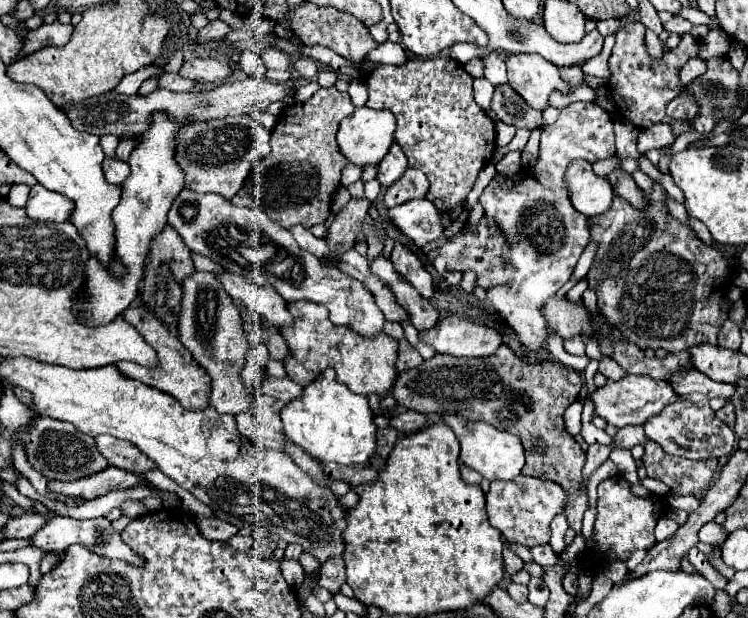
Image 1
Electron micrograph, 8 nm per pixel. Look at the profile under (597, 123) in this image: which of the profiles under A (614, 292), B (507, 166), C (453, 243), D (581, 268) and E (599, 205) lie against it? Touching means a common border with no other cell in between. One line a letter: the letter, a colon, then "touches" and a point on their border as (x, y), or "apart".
A: touches (588, 229)
B: touches (510, 174)
C: touches (502, 236)
D: touches (573, 269)
E: touches (566, 186)

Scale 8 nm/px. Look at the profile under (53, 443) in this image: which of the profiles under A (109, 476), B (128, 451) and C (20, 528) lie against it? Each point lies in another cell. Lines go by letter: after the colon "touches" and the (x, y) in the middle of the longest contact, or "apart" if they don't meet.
A: touches (79, 478)
B: touches (100, 453)
C: apart

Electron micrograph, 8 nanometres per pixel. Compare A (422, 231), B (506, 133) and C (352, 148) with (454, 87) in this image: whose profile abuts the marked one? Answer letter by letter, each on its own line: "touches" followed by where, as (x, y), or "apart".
A: touches (433, 204)
B: touches (495, 133)
C: touches (390, 112)

